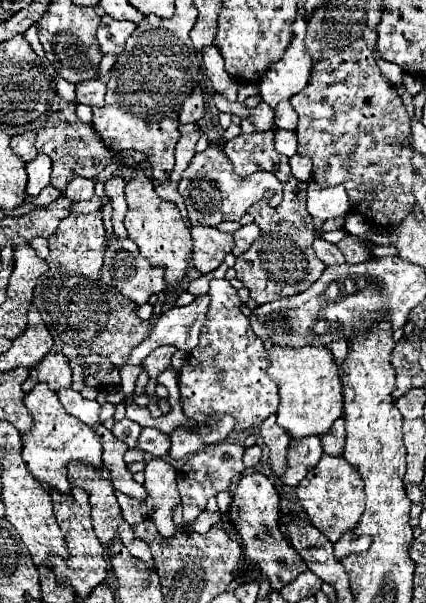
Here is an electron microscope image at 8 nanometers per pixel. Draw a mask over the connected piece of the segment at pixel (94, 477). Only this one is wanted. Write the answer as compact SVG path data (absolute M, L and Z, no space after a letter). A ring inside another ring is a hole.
M71 462L69 468L67 468L67 476L69 476L69 482L71 482L73 486L81 486L81 488L89 494L89 502L91 502L91 508L93 508L93 510L91 510L93 530L95 530L95 536L99 538L101 546L103 546L105 550L111 550L111 544L113 544L115 540L121 540L123 544L127 544L127 549L133 556L139 558L145 562L149 568L153 569L154 560L149 546L146 542L143 542L143 540L133 536L131 526L129 526L129 524L123 520L123 516L121 516L121 508L119 508L117 498L115 498L115 494L113 494L113 486L111 486L109 472L107 472L105 468L103 468L103 470L97 470L97 468L93 468L93 466L85 464L85 462Z

